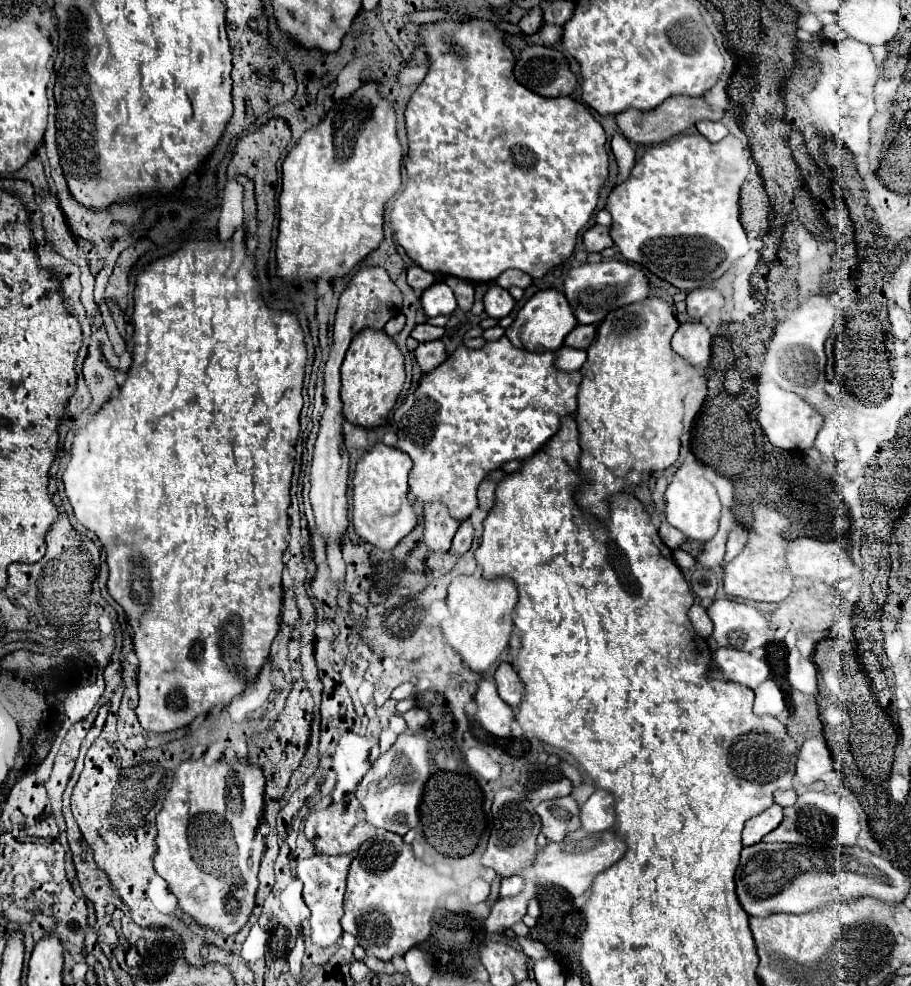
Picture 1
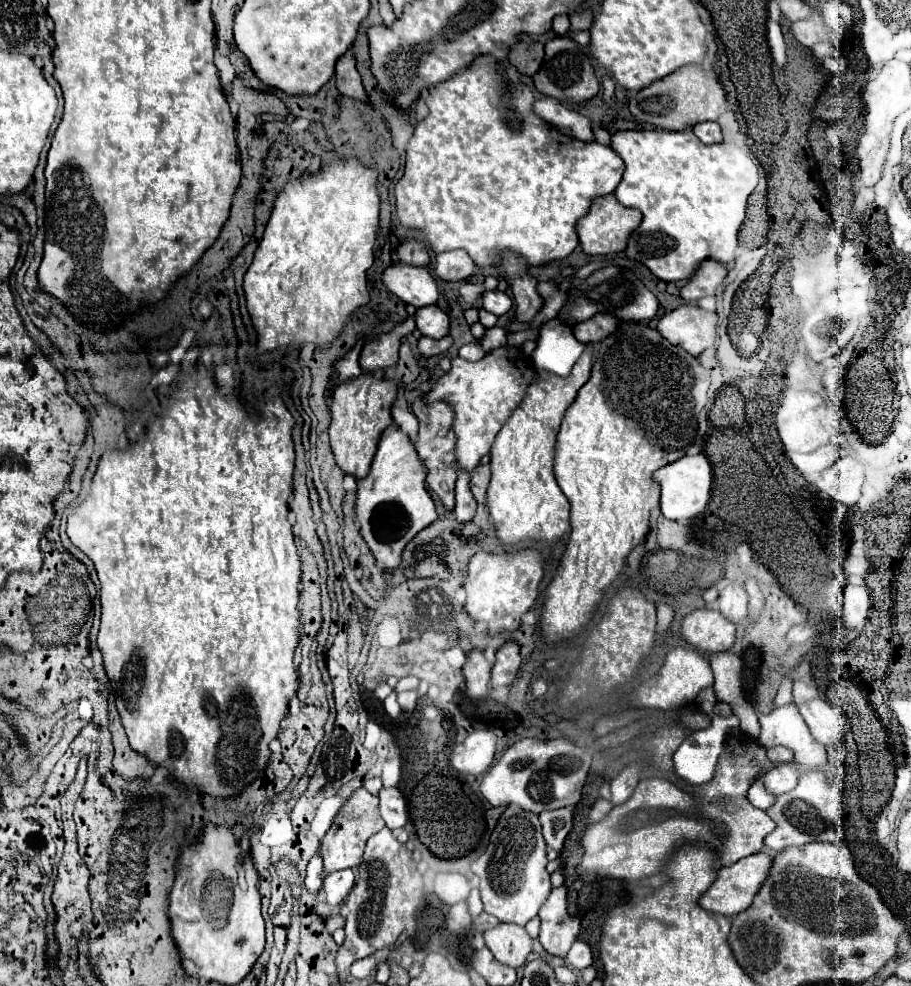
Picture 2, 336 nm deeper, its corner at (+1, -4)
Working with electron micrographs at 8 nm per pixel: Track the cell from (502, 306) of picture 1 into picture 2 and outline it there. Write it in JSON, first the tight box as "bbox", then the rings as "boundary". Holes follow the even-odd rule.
{"bbox":[483,291,511,315],"boundary":[[[485,291],[483,293],[483,307],[493,315],[503,315],[511,309],[511,299],[503,291]]]}

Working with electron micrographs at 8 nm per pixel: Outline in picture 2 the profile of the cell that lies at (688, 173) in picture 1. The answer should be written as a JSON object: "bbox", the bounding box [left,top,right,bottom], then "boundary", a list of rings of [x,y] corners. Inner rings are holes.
{"bbox":[611,129,757,283],"boundary":[[[691,129],[685,131],[615,131],[611,149],[625,161],[625,173],[615,189],[615,197],[643,213],[641,225],[631,233],[625,249],[627,257],[643,263],[657,279],[667,283],[685,281],[693,275],[701,261],[713,257],[729,265],[735,259],[737,231],[745,219],[747,197],[757,185],[757,165],[749,153],[733,143],[701,143]]]}

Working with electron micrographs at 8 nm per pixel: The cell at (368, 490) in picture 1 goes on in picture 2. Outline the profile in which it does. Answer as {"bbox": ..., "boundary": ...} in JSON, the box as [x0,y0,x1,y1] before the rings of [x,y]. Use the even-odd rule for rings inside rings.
{"bbox":[355,425,437,573],"boundary":[[[397,425],[387,427],[379,441],[369,475],[359,481],[355,507],[361,535],[375,559],[385,565],[387,573],[399,567],[405,545],[437,519],[435,503],[425,489],[425,475],[425,465],[421,463],[411,439]]]}

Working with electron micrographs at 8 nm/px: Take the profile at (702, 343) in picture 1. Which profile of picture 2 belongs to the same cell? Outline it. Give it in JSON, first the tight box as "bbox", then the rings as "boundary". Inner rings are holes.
{"bbox":[657,305,717,355],"boundary":[[[681,305],[659,319],[657,331],[689,355],[701,355],[713,345],[717,335],[717,313],[709,313],[697,305]]]}

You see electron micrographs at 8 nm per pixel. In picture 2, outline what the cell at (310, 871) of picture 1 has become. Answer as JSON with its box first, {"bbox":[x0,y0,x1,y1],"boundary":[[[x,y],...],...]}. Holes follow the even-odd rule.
{"bbox":[323,869,355,907],"boundary":[[[343,869],[343,871],[335,871],[335,873],[327,875],[323,881],[323,891],[325,891],[327,903],[335,907],[341,901],[345,901],[345,897],[353,889],[353,885],[355,885],[355,871],[353,869]]]}

